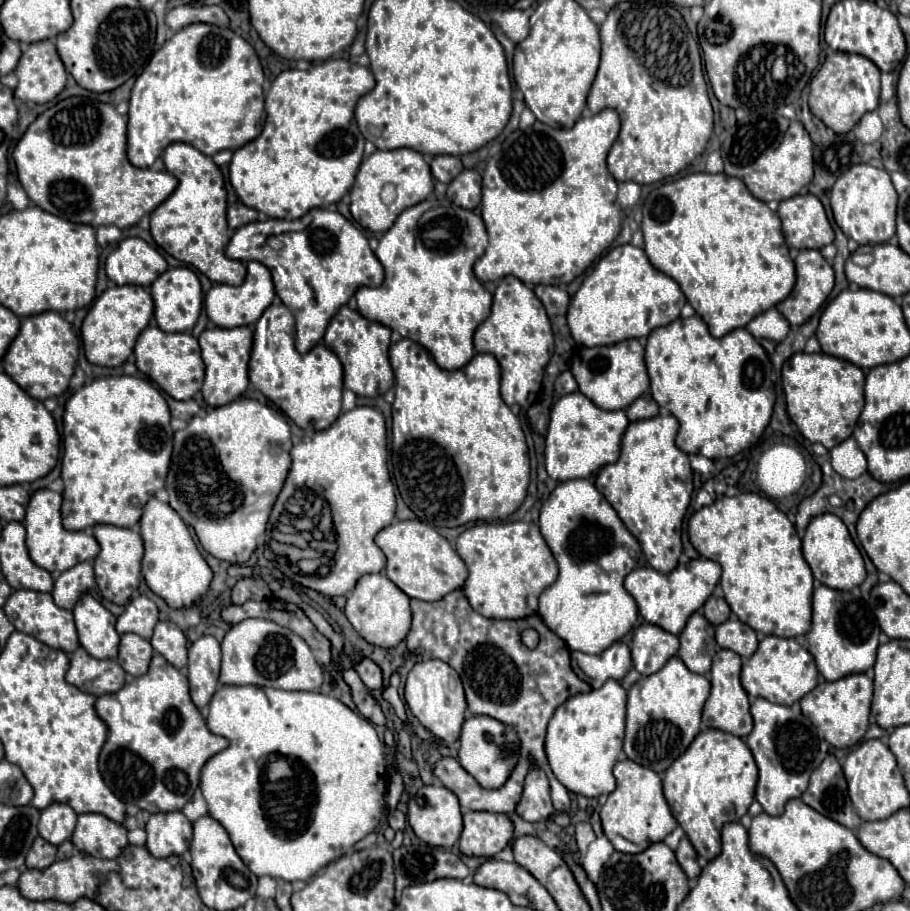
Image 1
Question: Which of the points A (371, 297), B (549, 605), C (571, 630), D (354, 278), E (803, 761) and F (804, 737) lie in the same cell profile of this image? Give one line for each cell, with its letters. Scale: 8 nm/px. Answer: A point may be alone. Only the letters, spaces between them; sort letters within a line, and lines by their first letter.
A
B C
D
E F

